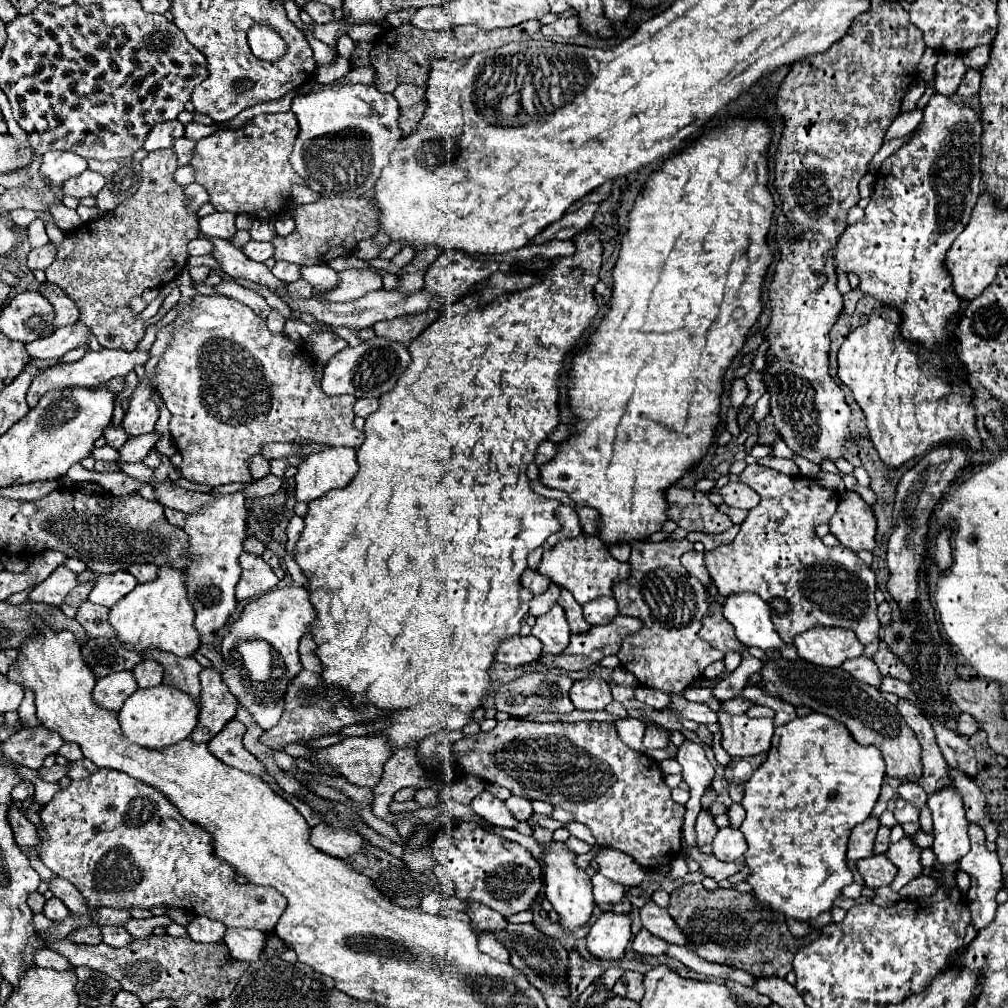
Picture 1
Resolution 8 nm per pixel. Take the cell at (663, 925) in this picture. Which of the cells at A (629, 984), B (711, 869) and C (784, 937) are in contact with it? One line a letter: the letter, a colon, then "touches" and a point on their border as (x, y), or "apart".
A: apart
B: apart
C: touches (678, 926)

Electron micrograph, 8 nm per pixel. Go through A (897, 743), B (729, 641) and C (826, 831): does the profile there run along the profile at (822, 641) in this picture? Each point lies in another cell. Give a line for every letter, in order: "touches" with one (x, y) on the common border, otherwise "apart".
A: touches (817, 664)
B: apart
C: apart

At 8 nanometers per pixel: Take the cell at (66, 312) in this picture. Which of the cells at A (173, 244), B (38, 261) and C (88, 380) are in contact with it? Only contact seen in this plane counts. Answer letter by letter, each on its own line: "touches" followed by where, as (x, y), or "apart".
A: touches (74, 304)
B: apart
C: apart

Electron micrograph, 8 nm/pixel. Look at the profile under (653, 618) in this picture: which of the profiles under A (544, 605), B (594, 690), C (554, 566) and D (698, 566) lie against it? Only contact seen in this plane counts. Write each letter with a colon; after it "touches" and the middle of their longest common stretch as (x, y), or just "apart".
A: apart
B: apart
C: touches (622, 580)
D: touches (688, 571)

